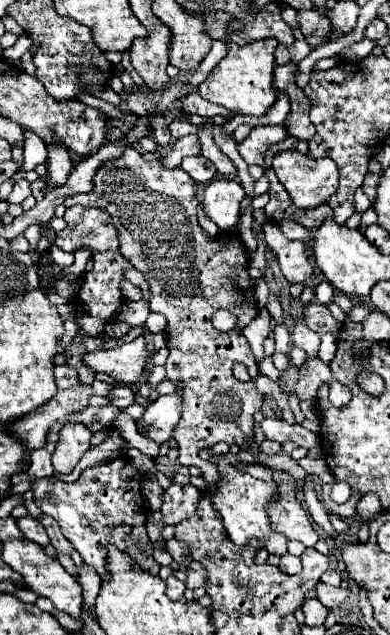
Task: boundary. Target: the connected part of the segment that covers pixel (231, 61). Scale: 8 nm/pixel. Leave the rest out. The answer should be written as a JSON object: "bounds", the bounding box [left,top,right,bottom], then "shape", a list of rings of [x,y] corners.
{"bounds":[198,39,278,117],"shape":[[[262,39],[248,43],[244,47],[238,47],[236,43],[230,43],[228,55],[212,69],[208,79],[198,87],[198,93],[228,111],[234,111],[238,115],[256,115],[262,117],[276,101],[276,89],[272,85],[274,81],[274,49],[278,41],[274,39]]]}

